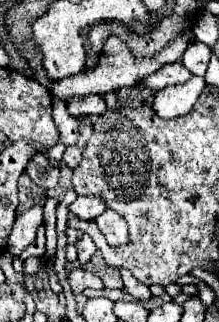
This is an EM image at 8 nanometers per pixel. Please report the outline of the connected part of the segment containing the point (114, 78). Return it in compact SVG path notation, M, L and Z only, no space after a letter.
M184 32L180 36L176 36L168 46L166 50L162 50L160 54L152 56L152 58L134 58L130 48L118 40L116 36L108 38L106 44L104 44L104 50L100 54L100 60L98 60L98 66L92 68L92 70L86 70L78 76L72 76L72 78L62 78L62 80L56 80L54 86L52 86L52 92L62 98L62 100L68 100L72 96L86 96L86 94L108 94L108 92L116 92L120 88L126 88L126 86L138 86L146 76L154 74L154 70L160 70L162 66L166 64L172 64L172 62L180 62L182 60L182 54L184 50L188 48L188 44L194 40L194 34L192 32Z

